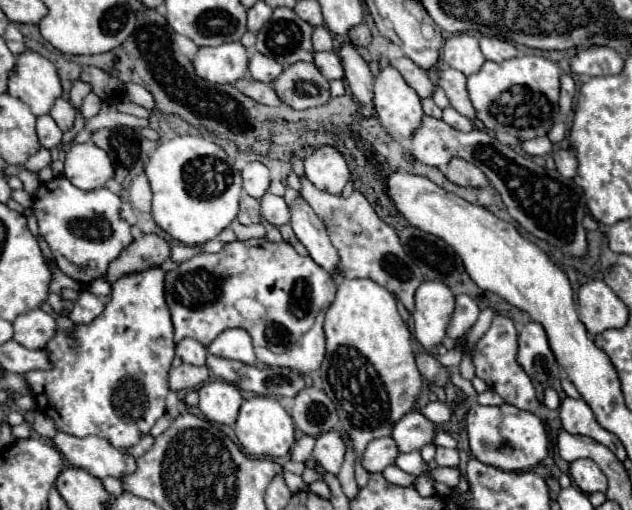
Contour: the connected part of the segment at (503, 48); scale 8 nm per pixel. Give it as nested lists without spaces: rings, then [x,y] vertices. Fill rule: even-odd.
[[[482,36],[480,38],[480,50],[482,50],[484,58],[492,60],[492,62],[504,62],[504,60],[516,56],[516,48],[510,42],[500,40],[500,38]]]

